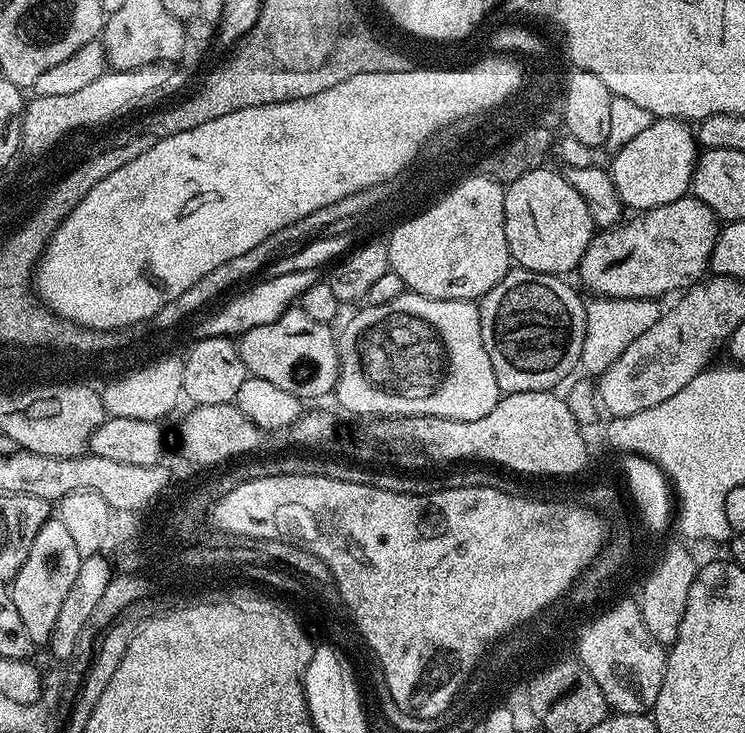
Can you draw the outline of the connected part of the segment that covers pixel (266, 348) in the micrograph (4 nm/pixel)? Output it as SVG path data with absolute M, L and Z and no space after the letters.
M299 306L289 307L274 322L257 326L239 337L240 357L249 376L257 376L281 390L299 396L308 402L315 396L333 391L340 373L340 355L336 349L337 337L333 329L322 322L314 322L302 314Z

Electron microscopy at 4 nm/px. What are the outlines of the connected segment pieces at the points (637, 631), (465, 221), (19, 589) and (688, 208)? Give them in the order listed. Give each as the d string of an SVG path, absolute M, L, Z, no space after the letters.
M635 599L620 600L600 616L595 615L585 623L576 640L576 658L594 678L609 707L619 715L643 715L655 707L665 674L667 651L665 645L660 644L646 629L639 603Z
M468 175L465 183L453 183L440 197L437 204L427 205L418 217L412 216L412 224L398 224L387 233L388 267L402 278L409 292L435 300L479 301L481 296L502 282L513 263L506 242L504 203L500 201L499 184Z
M49 518L42 530L38 530L30 546L30 554L26 554L26 562L22 562L18 574L10 581L14 606L26 625L26 634L30 634L37 646L51 641L54 622L58 622L58 610L62 610L62 601L70 591L74 578L78 578L81 559L78 546L74 546L74 538L67 532L66 526L58 518Z
M689 194L633 216L629 224L621 222L615 228L597 231L580 260L578 277L593 297L656 300L675 288L687 290L705 279L721 230L706 202Z

